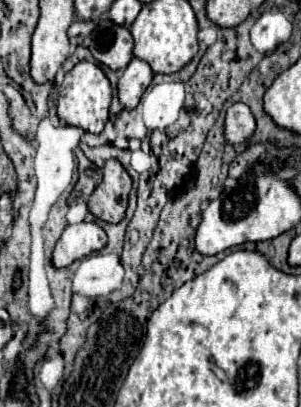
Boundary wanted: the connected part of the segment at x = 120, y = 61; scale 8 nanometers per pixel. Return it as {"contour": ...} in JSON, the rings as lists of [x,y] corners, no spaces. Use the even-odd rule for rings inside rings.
{"contour":[[[108,19],[96,25],[84,45],[90,49],[98,63],[110,67],[112,71],[126,69],[126,65],[134,59],[130,31]]]}

